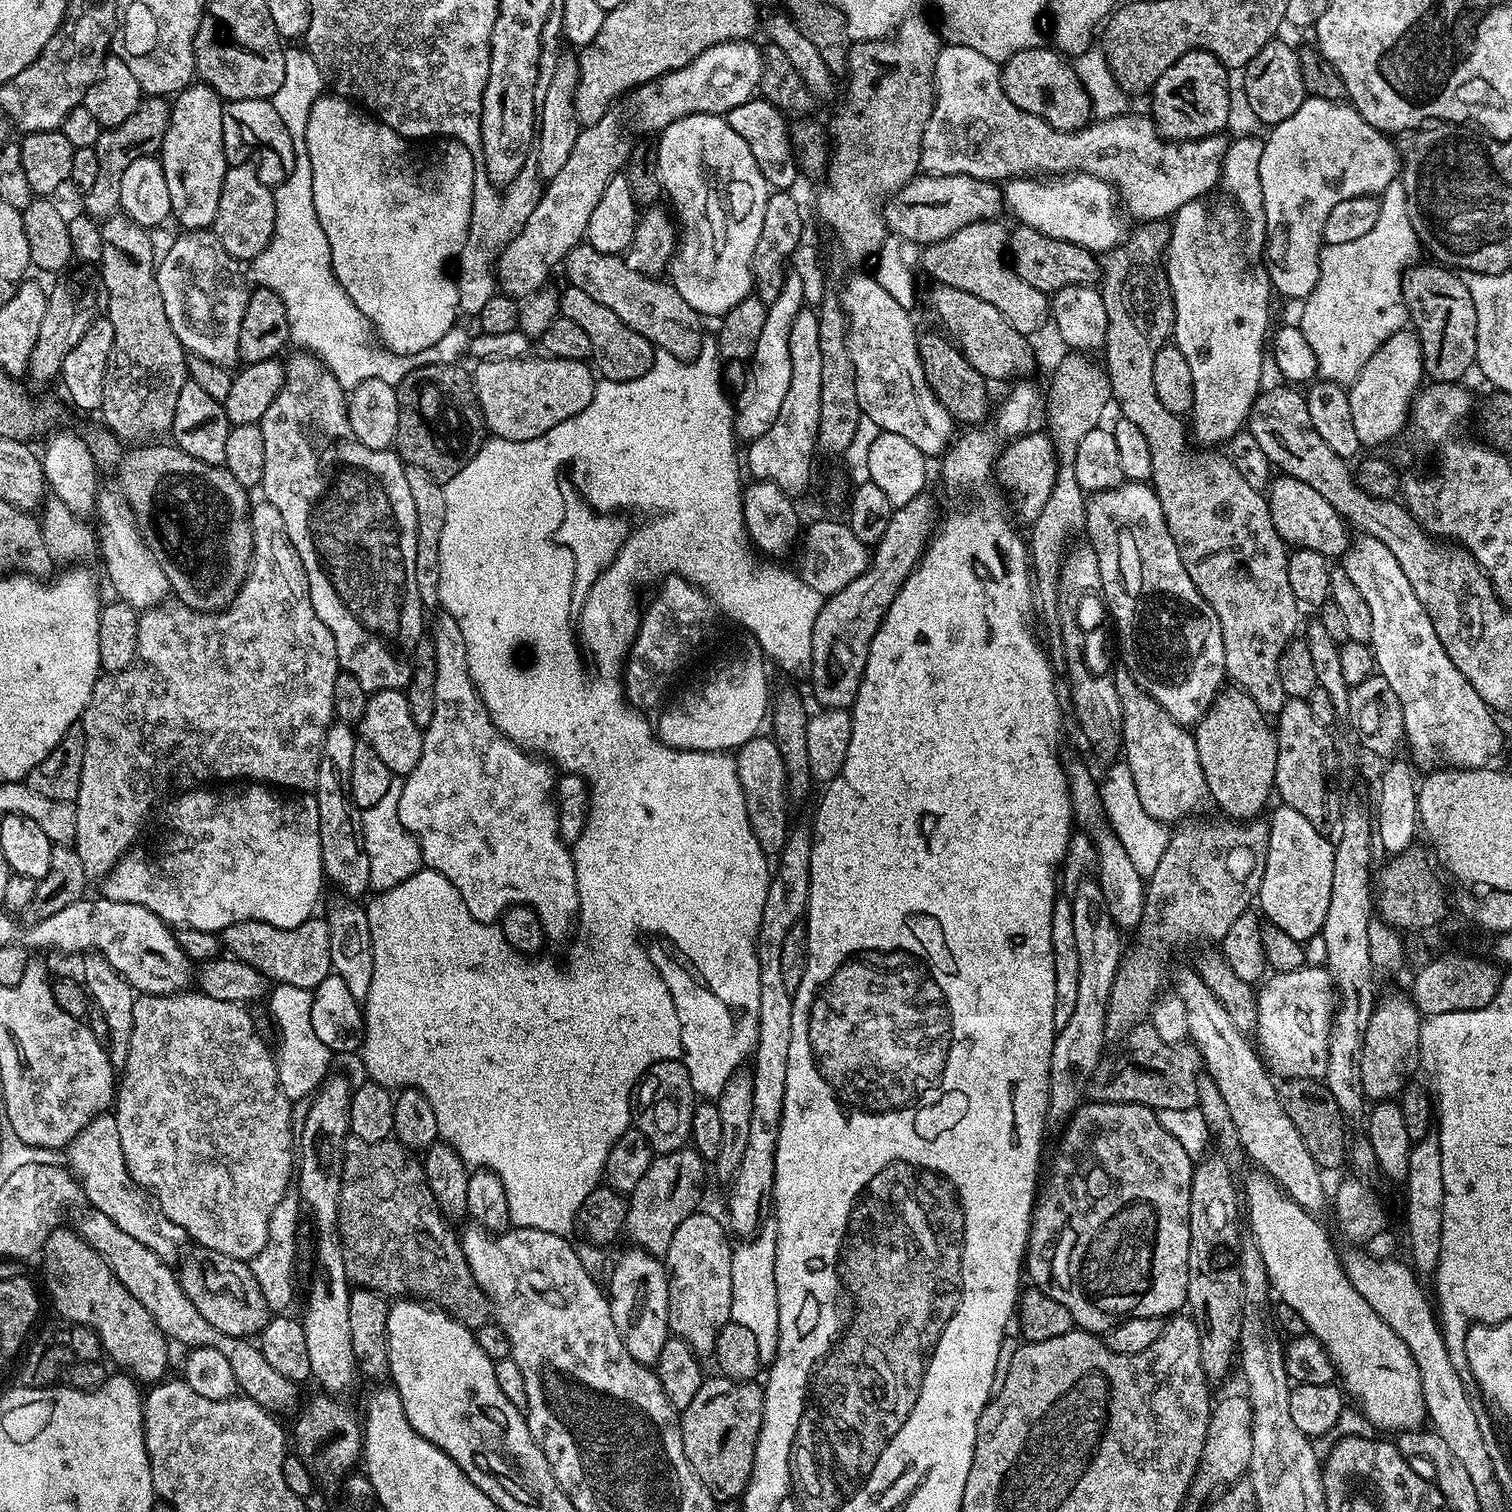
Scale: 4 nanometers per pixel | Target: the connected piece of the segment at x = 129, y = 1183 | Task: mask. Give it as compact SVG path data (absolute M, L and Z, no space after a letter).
M97 1114L73 1140L66 1145L66 1164L73 1176L80 1181L82 1196L87 1203L98 1209L114 1226L126 1230L130 1238L138 1238L142 1246L154 1250L162 1259L172 1262L185 1251L190 1237L166 1214L162 1214L156 1201L128 1173L122 1154L122 1142L118 1138L118 1122L115 1115Z

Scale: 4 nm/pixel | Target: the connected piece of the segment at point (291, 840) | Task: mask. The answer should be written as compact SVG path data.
M259 782L247 785L245 792L235 792L235 787L224 786L219 792L216 786L201 786L191 792L185 792L180 800L172 808L172 833L164 844L164 849L157 856L132 856L125 855L124 859L116 863L112 872L102 881L103 899L114 902L134 902L138 906L146 906L158 918L162 918L165 924L177 926L181 929L193 928L199 932L223 933L231 924L237 924L243 920L261 920L270 926L279 928L293 928L302 922L306 922L313 915L312 907L320 900L320 891L326 888L326 877L322 866L322 842L320 841L320 819L318 818L318 802L312 794L277 794L271 787Z

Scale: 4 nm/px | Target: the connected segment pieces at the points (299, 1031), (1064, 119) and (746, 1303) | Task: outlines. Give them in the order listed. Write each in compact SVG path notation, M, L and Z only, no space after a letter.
M276 984L271 989L270 995L267 997L266 1005L268 1004L268 1012L272 1015L272 1024L276 1027L276 1044L274 1040L274 1055L276 1057L276 1069L278 1070L278 1078L280 1079L280 1085L282 1090L286 1094L286 1098L293 1102L299 1102L299 1100L307 1101L309 1097L313 1095L319 1089L320 1085L324 1083L330 1076L330 1070L332 1060L334 1060L334 1053L318 1038L318 1034L314 1034L314 1026L310 1022L310 1002L312 1001L312 994L309 989L299 988L298 986L290 986L289 984Z
M1029 46L1023 52L1015 52L1005 64L1002 70L1005 92L1014 106L1023 112L1033 112L1060 126L1083 125L1093 115L1092 100L1085 81L1079 75L1076 77L1075 67L1071 63L1061 68L1062 58L1055 47L1036 47Z
M768 1222L751 1238L745 1239L741 1248L732 1253L732 1320L751 1330L758 1341L758 1354L761 1361L770 1362L776 1357L778 1342L778 1294L776 1293L775 1262L776 1262L776 1226Z

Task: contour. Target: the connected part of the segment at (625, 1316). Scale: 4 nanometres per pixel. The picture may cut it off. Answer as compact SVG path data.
M633 1247L612 1268L612 1277L606 1283L610 1314L618 1334L633 1358L639 1364L655 1365L670 1338L668 1319L668 1269L657 1257L643 1248Z

